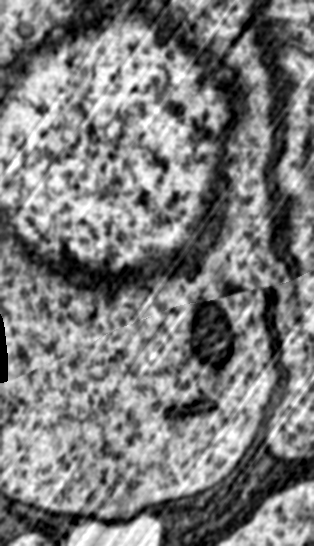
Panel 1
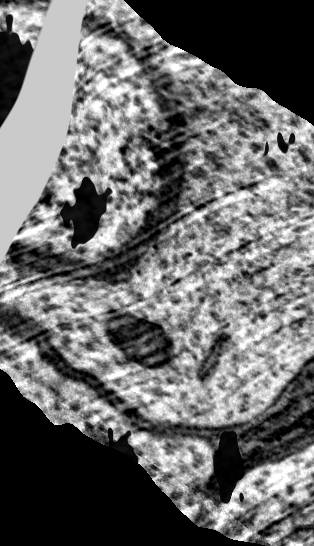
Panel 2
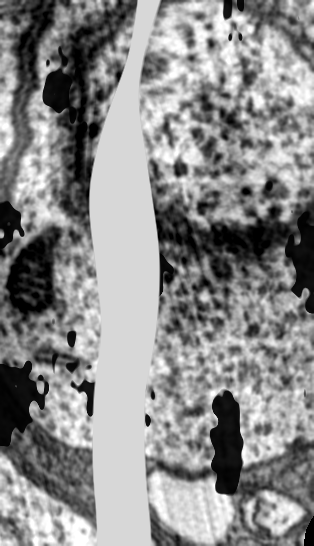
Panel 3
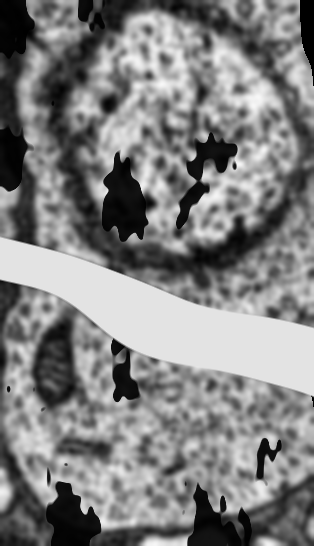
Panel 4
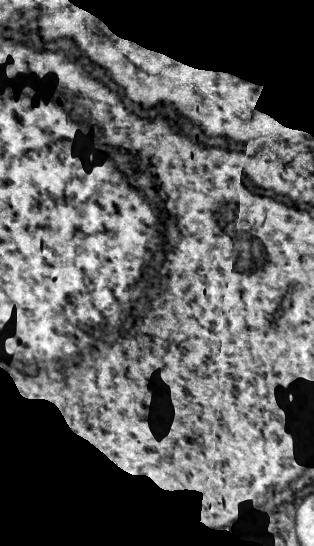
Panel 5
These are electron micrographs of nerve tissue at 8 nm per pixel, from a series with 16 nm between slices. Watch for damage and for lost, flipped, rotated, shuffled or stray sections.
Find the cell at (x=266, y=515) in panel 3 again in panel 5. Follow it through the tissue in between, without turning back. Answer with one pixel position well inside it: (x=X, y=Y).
(x=313, y=526)

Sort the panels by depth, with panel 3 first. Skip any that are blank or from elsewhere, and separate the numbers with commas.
3, 4, 1, 2, 5

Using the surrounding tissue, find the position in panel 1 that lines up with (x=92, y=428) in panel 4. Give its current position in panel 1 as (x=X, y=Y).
(x=179, y=391)

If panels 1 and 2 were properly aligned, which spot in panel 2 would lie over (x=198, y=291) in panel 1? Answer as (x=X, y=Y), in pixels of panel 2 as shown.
(x=134, y=289)

